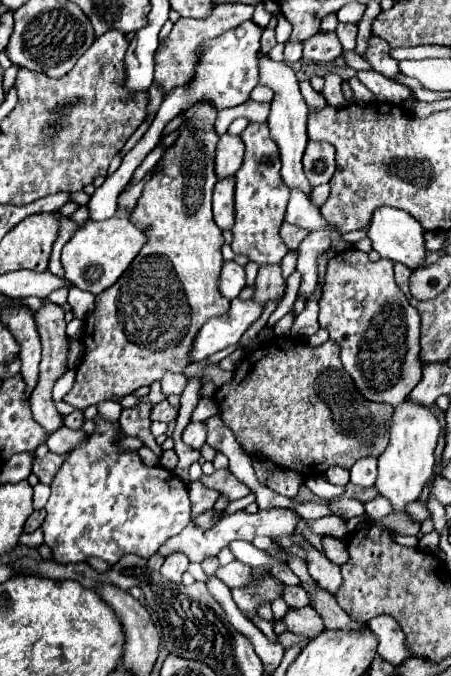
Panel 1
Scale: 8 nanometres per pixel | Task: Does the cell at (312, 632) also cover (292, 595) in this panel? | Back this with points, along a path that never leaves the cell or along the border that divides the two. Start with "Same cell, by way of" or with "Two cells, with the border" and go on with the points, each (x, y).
Two cells, with the border (290, 609), (298, 610), (300, 608), (304, 608), (304, 606), (309, 606), (311, 604)

